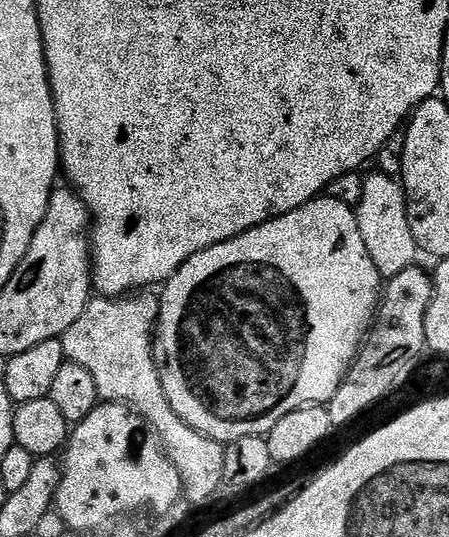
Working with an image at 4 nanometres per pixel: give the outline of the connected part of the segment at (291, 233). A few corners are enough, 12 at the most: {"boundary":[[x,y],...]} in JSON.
{"boundary":[[319,196],[164,282],[171,411],[222,443],[324,406],[383,278]]}

